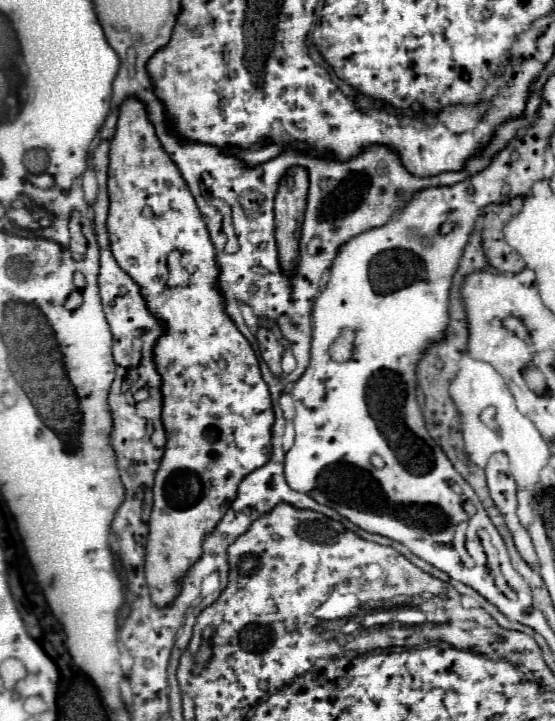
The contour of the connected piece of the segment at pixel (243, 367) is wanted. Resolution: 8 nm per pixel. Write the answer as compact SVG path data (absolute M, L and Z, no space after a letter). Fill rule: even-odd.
M134 98L122 104L118 128L110 142L108 194L108 236L112 254L118 266L140 286L148 310L164 324L164 336L156 340L154 364L162 378L162 424L168 432L168 440L154 484L154 510L146 544L146 582L154 604L168 606L180 592L180 578L202 556L204 536L216 528L230 502L236 498L240 480L268 462L272 454L270 428L274 424L274 412L268 386L258 368L258 358L224 312L222 294L214 286L218 280L216 252L200 210L176 164L160 146L154 126L146 120L144 104ZM174 250L182 254L182 266L190 272L188 288L168 286L166 262L168 254Z

